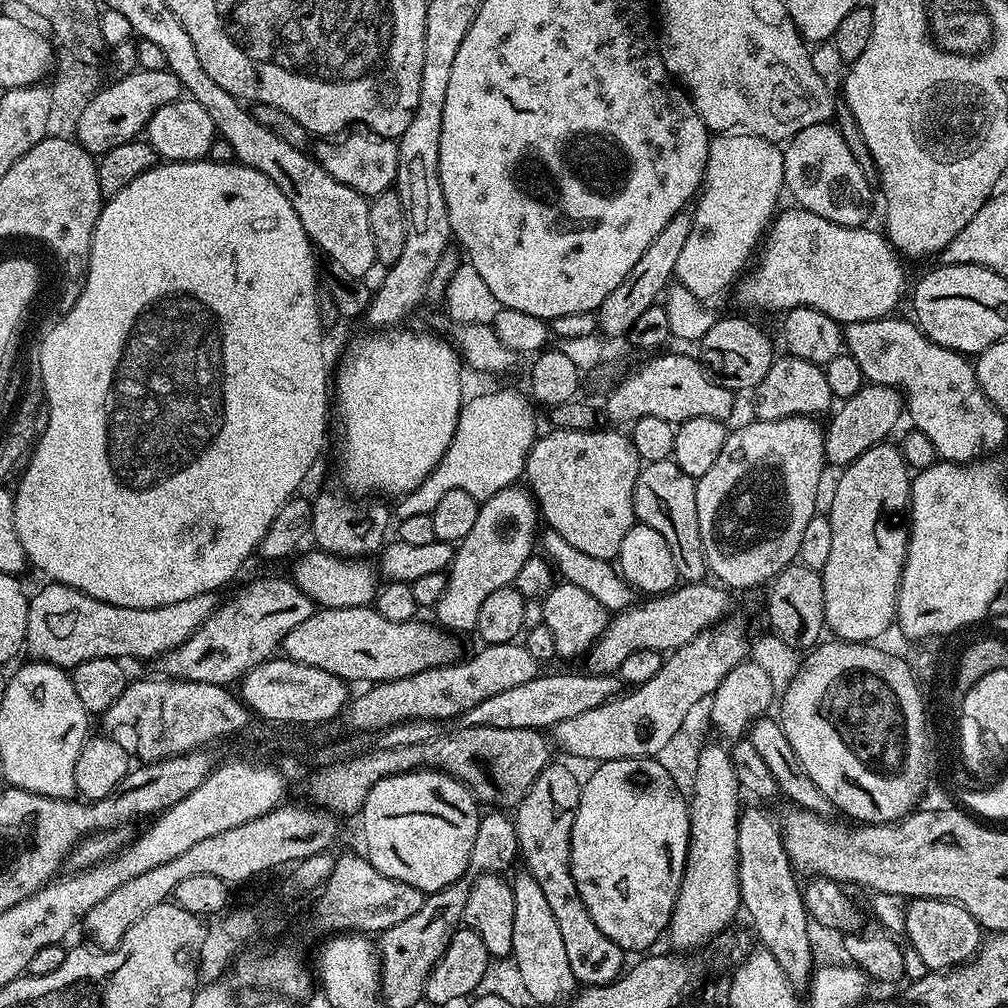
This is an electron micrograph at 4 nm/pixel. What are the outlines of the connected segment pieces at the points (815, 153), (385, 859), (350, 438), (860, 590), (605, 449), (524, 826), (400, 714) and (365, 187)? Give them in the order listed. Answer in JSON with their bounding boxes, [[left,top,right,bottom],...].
[[783,123,872,227],[362,768,481,894],[334,326,466,498],[822,442,912,644],[523,428,642,562],[514,762,626,986],[347,642,541,734],[314,130,400,198]]

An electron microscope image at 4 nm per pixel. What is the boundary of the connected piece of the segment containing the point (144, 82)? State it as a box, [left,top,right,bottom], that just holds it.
[75,69,183,156]

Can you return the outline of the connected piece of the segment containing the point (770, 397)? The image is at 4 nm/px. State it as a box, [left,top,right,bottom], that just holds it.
[751,354,834,420]

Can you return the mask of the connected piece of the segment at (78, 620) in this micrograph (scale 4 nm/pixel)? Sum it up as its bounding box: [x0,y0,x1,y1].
[26,582,218,670]

